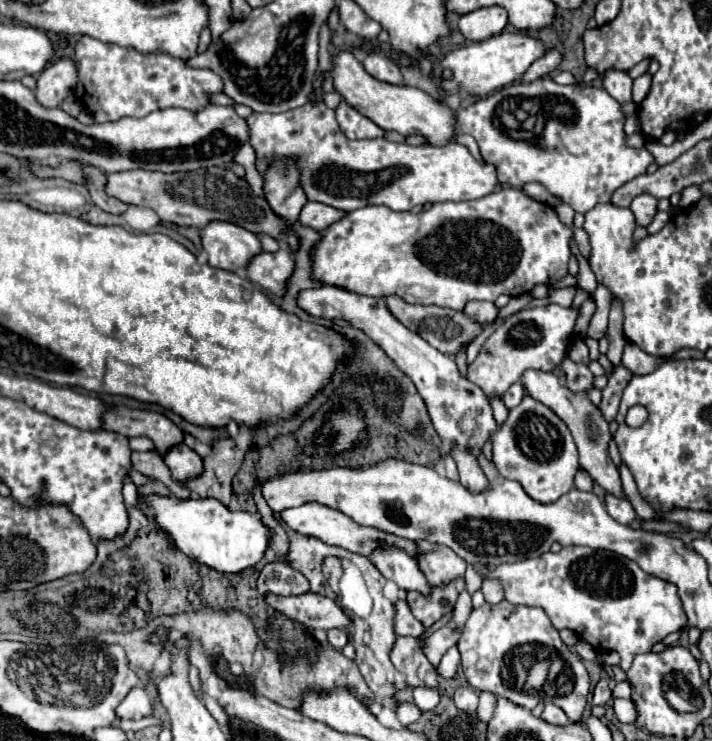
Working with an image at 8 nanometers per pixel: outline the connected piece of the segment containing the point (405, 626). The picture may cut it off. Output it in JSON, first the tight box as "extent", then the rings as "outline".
{"extent":[394,601,424,637],"outline":[[[396,601],[394,603],[394,631],[396,635],[412,635],[412,637],[418,637],[424,627],[420,621],[414,619],[414,615],[410,613],[410,607],[406,601]]]}

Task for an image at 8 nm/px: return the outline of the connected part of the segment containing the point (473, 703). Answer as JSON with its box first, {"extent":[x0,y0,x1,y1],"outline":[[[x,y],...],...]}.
{"extent":[454,687,478,713],"outline":[[[458,687],[454,693],[454,703],[458,709],[472,713],[478,707],[478,691],[472,687]]]}

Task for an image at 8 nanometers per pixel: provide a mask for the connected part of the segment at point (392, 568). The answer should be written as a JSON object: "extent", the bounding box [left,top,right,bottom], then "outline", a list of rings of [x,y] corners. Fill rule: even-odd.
{"extent":[368,545,430,595],"outline":[[[378,545],[368,555],[368,559],[372,561],[372,565],[376,565],[376,569],[386,579],[392,579],[400,589],[418,591],[422,595],[430,593],[430,585],[424,573],[420,573],[416,561],[408,553],[404,553],[404,549],[390,547],[390,545]]]}

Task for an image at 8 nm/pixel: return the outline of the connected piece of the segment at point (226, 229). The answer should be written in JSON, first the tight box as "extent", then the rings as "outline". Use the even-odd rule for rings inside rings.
{"extent":[200,221,262,271],"outline":[[[210,221],[200,229],[200,239],[208,253],[208,263],[224,271],[242,271],[262,251],[254,233],[228,221]]]}

